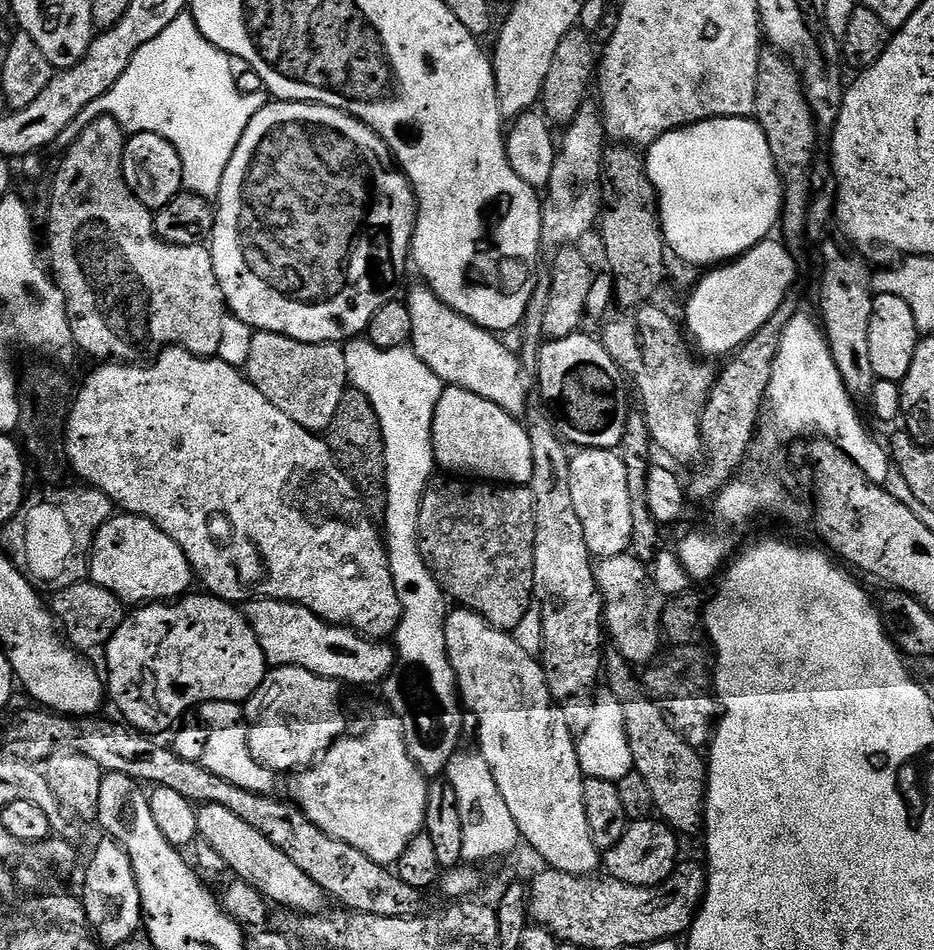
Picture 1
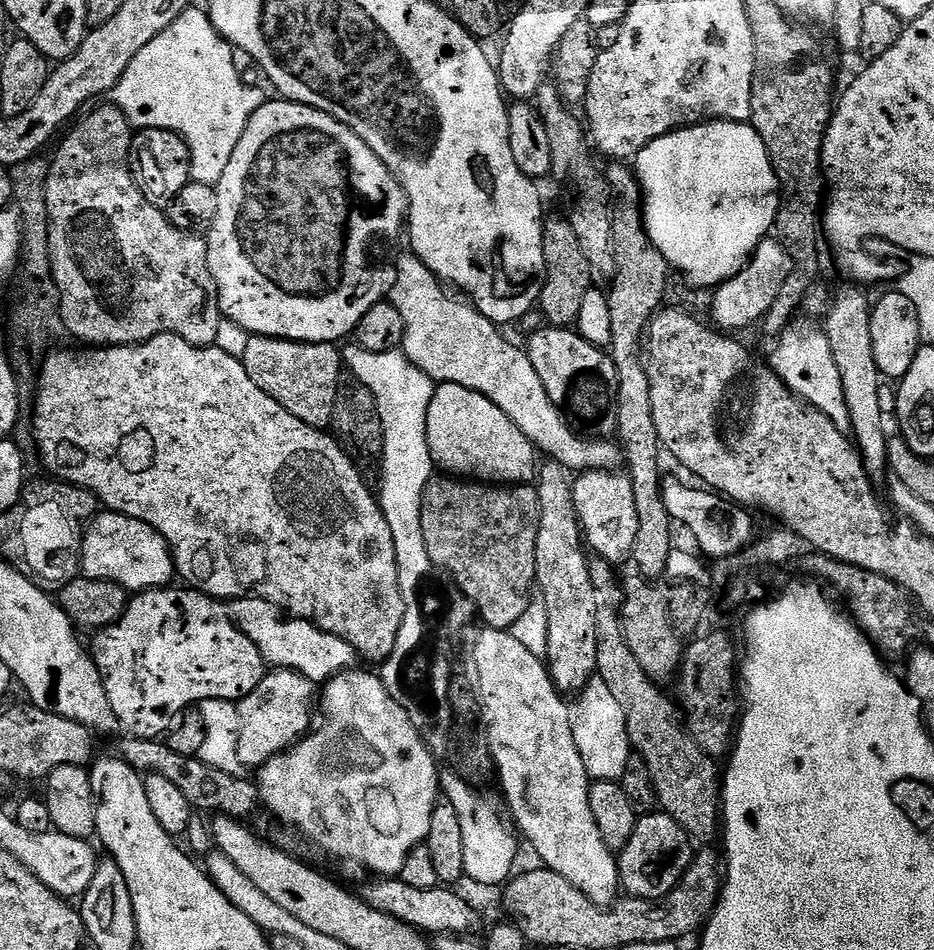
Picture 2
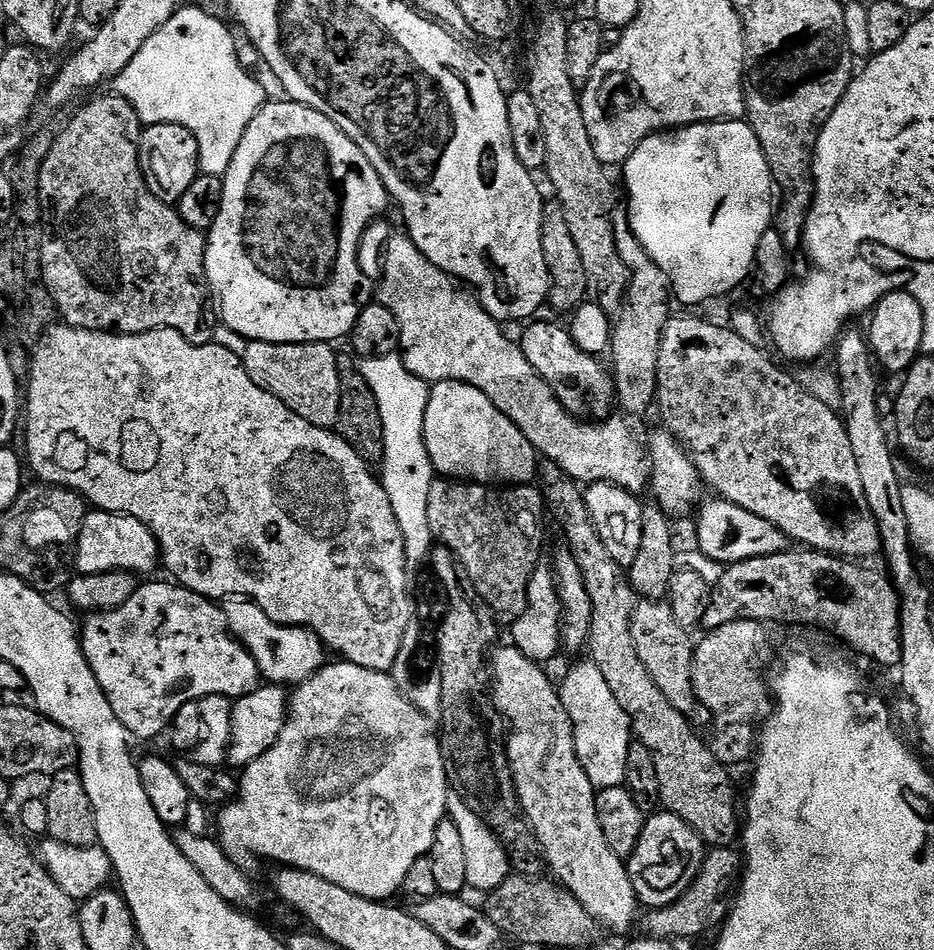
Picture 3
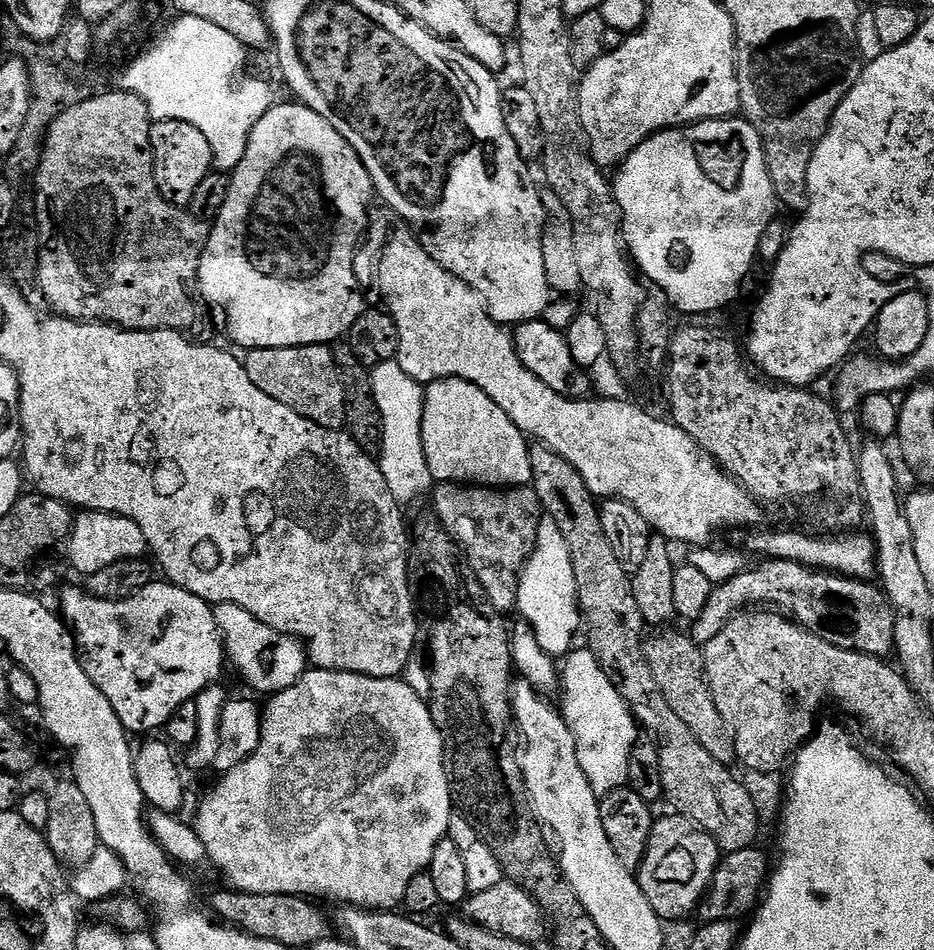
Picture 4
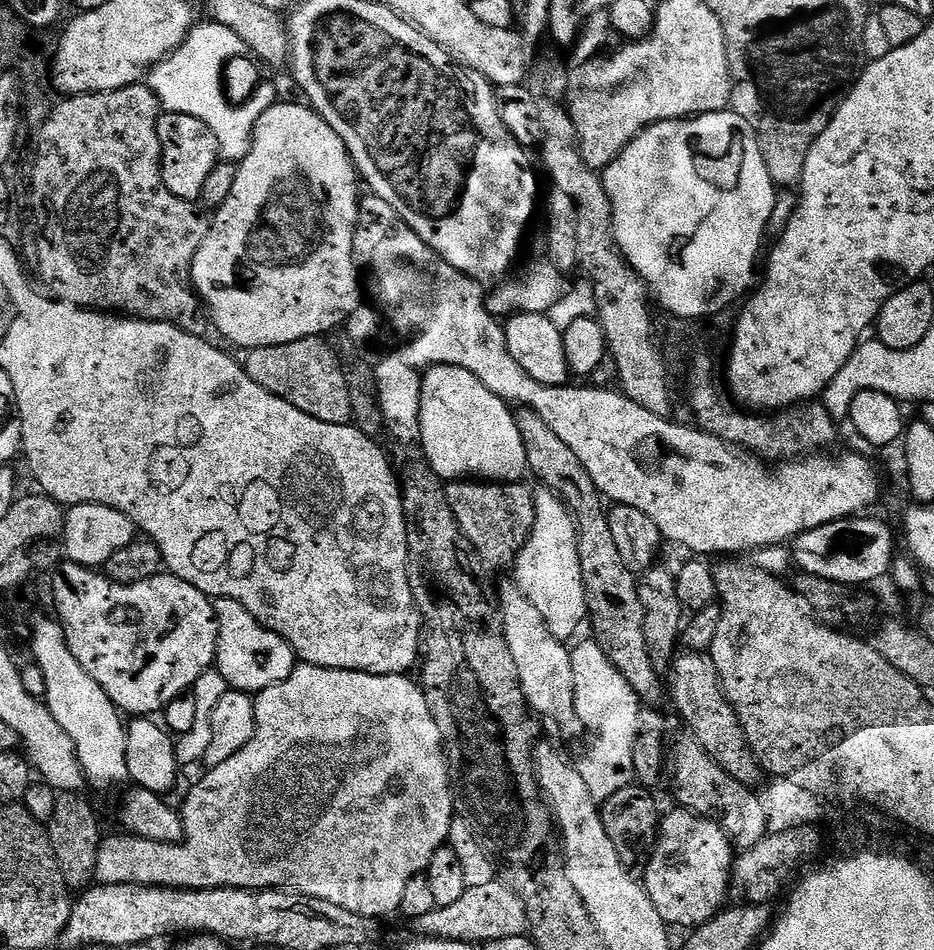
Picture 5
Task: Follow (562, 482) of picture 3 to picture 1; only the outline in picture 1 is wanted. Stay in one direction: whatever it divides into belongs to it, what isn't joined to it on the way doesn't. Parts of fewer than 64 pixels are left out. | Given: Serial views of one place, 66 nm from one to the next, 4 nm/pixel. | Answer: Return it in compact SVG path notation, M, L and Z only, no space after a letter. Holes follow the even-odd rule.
M612 650L603 657L607 691L618 698L631 744L634 771L646 778L659 819L677 833L700 832L704 826L704 800L708 797L708 766L705 757L676 731L659 704L649 698L633 665Z

